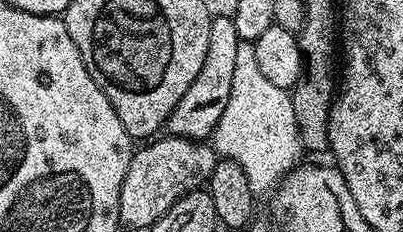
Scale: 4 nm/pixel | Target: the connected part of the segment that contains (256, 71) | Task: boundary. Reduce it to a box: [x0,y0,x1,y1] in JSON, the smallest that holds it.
[210,41,301,197]

